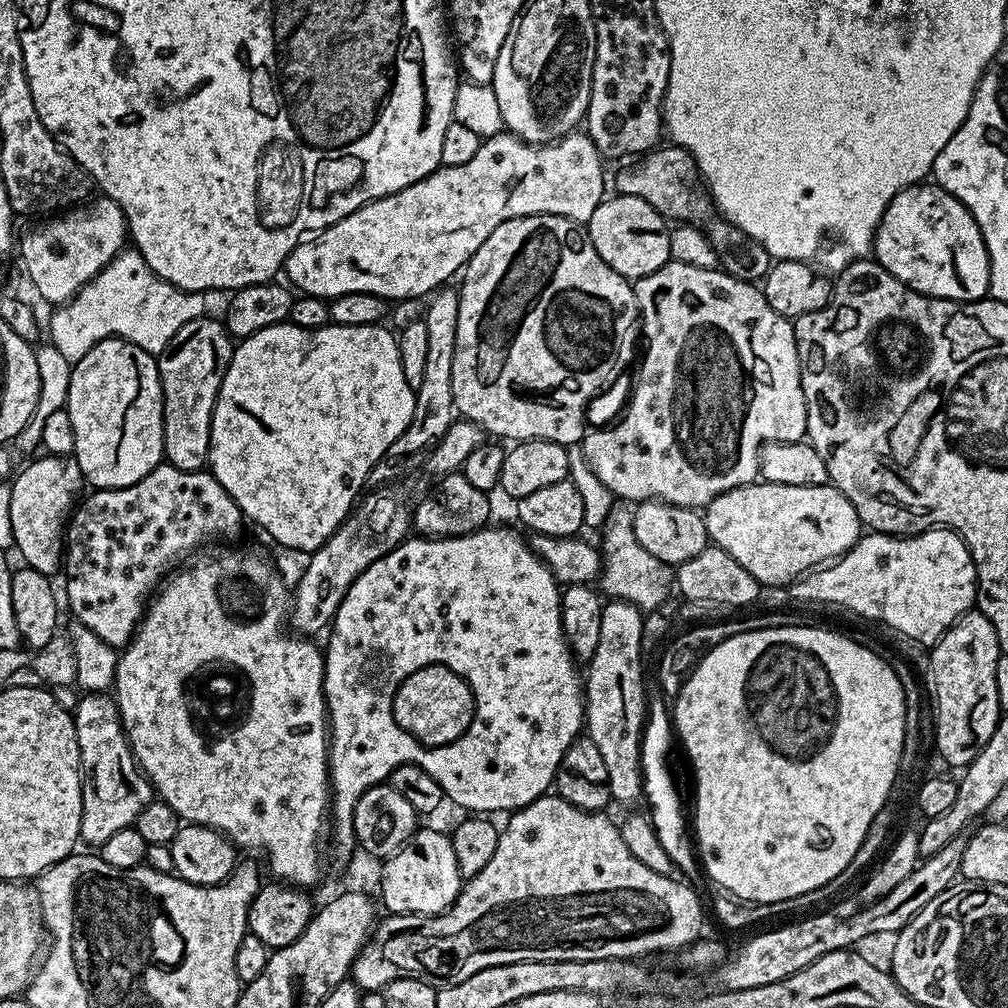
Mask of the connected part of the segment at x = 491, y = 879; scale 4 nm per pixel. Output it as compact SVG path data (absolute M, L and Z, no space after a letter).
M545 794L524 808L517 808L507 820L494 858L461 887L447 912L436 916L388 914L375 925L352 964L350 976L357 988L379 992L390 982L414 978L439 990L466 982L478 970L527 960L631 961L647 952L687 948L701 935L704 912L692 889L695 887L646 870L626 850L617 821L612 821L608 814L578 810L560 796Z

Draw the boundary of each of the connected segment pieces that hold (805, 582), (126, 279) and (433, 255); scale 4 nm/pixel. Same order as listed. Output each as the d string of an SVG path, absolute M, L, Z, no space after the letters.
M930 528L917 536L890 536L869 531L843 556L801 576L791 585L790 591L796 600L809 600L812 604L821 600L824 604L849 608L868 620L881 620L886 627L901 632L916 644L931 646L975 605L976 567L964 539L951 528Z
M128 246L121 250L92 280L86 282L77 290L72 297L61 303L56 313L46 320L46 336L48 332L50 344L66 358L71 365L76 364L83 356L91 350L95 344L103 340L129 340L131 344L136 344L142 350L159 354L166 350L170 338L178 332L190 320L205 313L203 293L184 292L180 288L174 287L170 282L166 282L142 258L142 254L137 252L135 247Z
M580 130L570 132L567 136L563 136L562 139L551 144L541 145L525 144L515 134L489 136L481 143L478 154L474 154L474 158L470 158L470 162L466 162L462 166L450 166L449 168L441 166L426 178L422 178L394 194L384 196L381 200L371 200L369 204L364 204L358 210L354 210L354 214L350 214L336 224L315 233L311 238L301 240L295 250L284 259L282 265L283 275L288 275L289 281L287 280L287 283L293 289L300 288L296 290L299 290L305 296L335 298L346 294L354 294L355 292L365 292L366 294L380 296L386 302L427 297L429 294L435 293L441 286L447 285L451 281L448 279L456 271L457 275L467 265L470 257L478 250L478 246L482 246L482 242L486 242L486 238L490 238L490 234L494 234L494 230L498 226L502 226L502 222L513 220L519 216L564 216L568 220L575 220L581 226L587 225L590 214L594 214L594 210L606 196L606 191L604 192L603 163L605 164L605 161L601 157L600 151L594 146L594 142Z

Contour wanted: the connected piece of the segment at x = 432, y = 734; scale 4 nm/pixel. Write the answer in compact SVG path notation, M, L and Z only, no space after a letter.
M431 664L403 680L392 703L395 721L430 748L456 741L473 720L473 692L468 683L449 667Z

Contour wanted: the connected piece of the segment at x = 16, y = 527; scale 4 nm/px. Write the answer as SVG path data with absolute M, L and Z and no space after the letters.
M41 455L41 460L28 464L15 473L10 490L10 521L13 526L15 551L27 567L49 578L62 568L62 553L66 548L66 525L81 499L80 487L85 487L84 475L72 456Z

